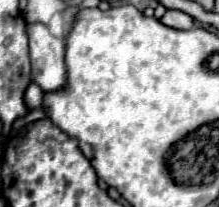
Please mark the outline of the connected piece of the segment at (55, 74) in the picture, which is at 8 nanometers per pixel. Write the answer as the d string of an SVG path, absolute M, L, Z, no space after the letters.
M27 23L29 59L33 81L43 91L57 91L65 85L65 45L53 37L43 23Z

